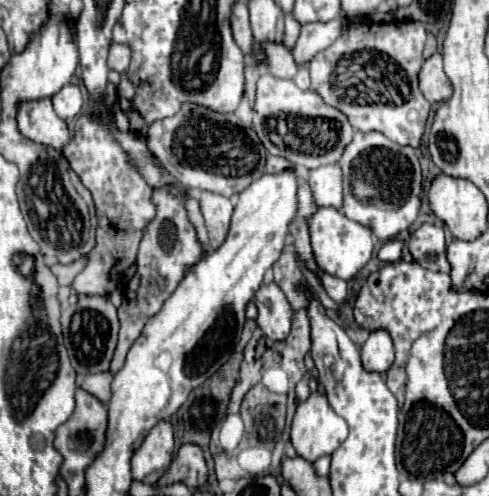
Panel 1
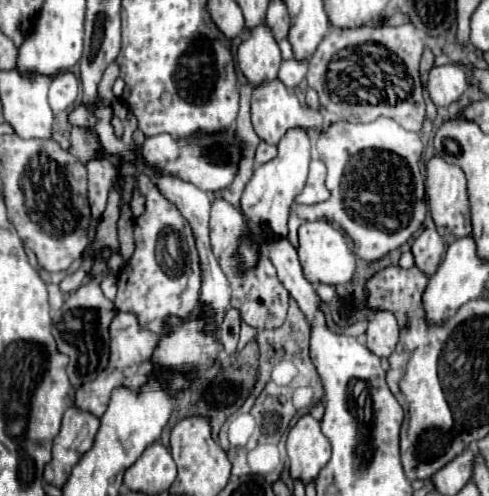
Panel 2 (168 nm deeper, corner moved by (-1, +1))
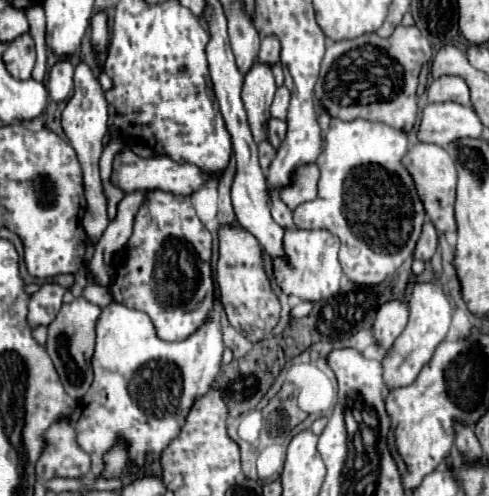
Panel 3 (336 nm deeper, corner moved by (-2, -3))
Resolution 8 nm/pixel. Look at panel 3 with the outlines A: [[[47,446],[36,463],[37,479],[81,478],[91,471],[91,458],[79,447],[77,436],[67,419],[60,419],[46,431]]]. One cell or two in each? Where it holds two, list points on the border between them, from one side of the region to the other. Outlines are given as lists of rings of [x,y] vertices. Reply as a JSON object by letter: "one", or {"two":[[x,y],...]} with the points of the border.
{"A":"one"}

